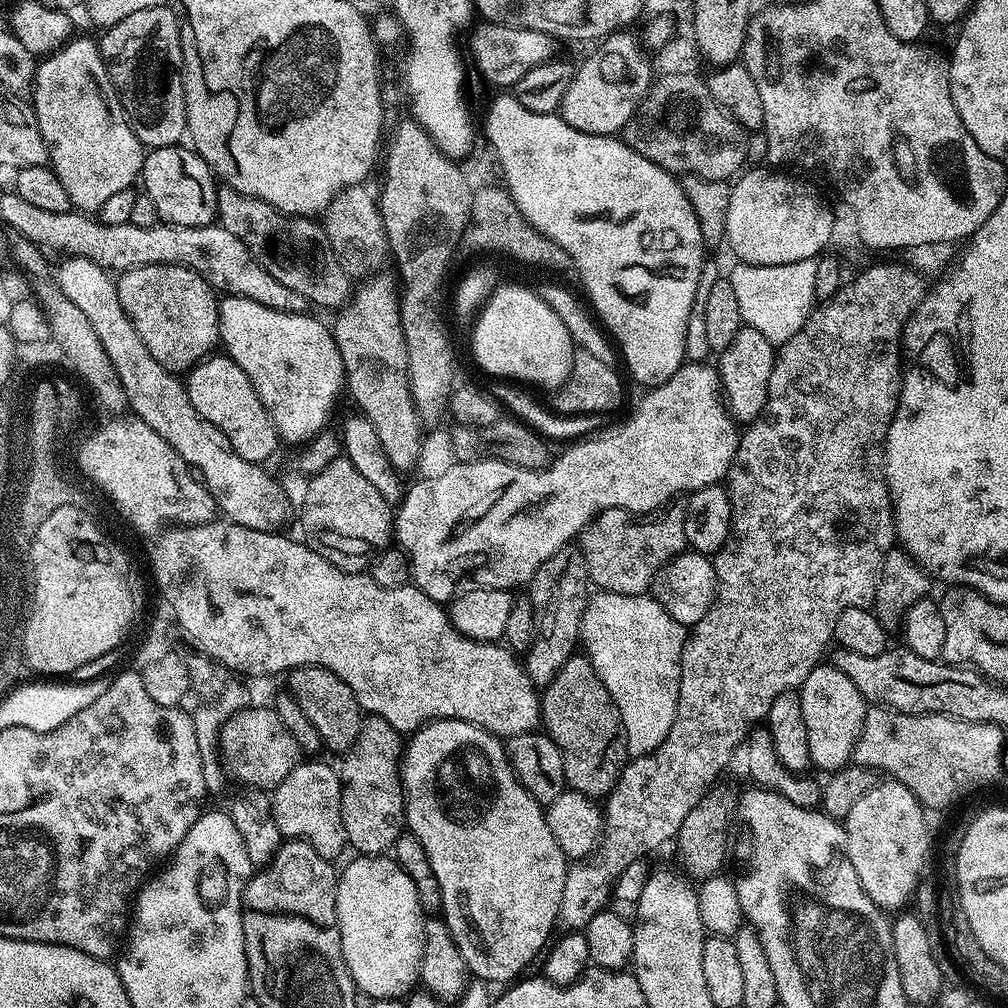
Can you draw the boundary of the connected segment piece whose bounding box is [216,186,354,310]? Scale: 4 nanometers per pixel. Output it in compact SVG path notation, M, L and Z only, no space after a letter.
M227 186L216 189L216 214L221 228L230 230L234 238L246 245L246 250L282 286L302 294L309 305L339 310L351 303L354 280L342 270L327 234L315 219L306 216L285 216L274 206L256 196L247 196Z

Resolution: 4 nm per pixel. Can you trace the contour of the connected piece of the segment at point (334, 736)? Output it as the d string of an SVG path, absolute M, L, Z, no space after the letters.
M316 665L295 668L289 673L288 678L289 691L299 702L312 726L316 728L325 749L338 754L344 754L351 749L360 733L364 714L350 686L342 682L332 671Z

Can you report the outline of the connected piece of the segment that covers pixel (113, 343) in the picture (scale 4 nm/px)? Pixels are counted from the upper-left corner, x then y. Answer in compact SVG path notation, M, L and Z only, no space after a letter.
M65 255L61 260L64 261L60 265L57 263L54 268L55 282L62 290L62 294L66 294L66 298L70 298L70 302L74 302L74 306L78 306L78 310L82 310L82 314L86 314L87 320L92 320L95 330L100 333L100 340L106 354L115 359L121 386L124 387L127 407L131 409L136 419L146 422L146 426L150 426L150 430L159 434L188 464L189 468L202 470L204 487L216 500L217 509L231 523L241 524L263 532L283 529L283 524L288 520L287 494L279 488L271 474L267 472L267 467L250 462L238 455L237 452L233 452L226 434L222 434L222 430L218 430L218 426L206 422L206 418L202 418L202 414L198 414L198 410L194 410L188 397L187 387L182 383L181 377L164 369L152 357L150 350L146 350L142 338L138 338L138 330L134 330L126 310L122 310L122 302L118 302L116 280L110 275L108 269L81 256Z

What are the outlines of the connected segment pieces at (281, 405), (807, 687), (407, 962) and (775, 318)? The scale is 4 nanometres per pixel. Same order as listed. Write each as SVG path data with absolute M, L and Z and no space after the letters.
M225 295L223 299L219 301L220 306L220 344L222 345L223 351L228 355L230 359L233 360L238 366L242 366L242 370L246 374L246 378L250 378L250 382L254 386L254 390L258 394L258 398L262 402L262 406L264 409L270 414L270 418L274 422L274 426L276 427L276 431L278 433L279 439L281 441L289 440L290 443L296 444L295 446L303 445L305 442L312 439L312 437L316 436L318 433L325 431L326 425L324 424L328 420L328 415L332 412L332 407L336 404L336 399L339 398L340 392L342 396L342 389L345 387L346 381L344 379L344 367L342 366L342 354L338 354L338 346L336 345L336 340L332 337L331 327L326 323L323 324L320 320L315 320L312 317L312 314L297 314L294 312L279 312L278 310L270 310L270 306L262 306L262 302L258 302L257 300L251 300L250 298L242 298L241 296L230 296Z
M821 662L800 685L798 689L802 718L806 722L806 739L810 741L810 758L813 765L821 768L824 774L837 772L851 761L854 742L862 734L864 719L869 705L864 695L831 662Z
M387 855L355 857L339 873L336 882L336 925L340 928L342 954L348 973L357 989L373 996L374 1000L404 998L417 987L420 978L420 959L424 945L425 913L420 911L414 882Z
M804 260L788 265L750 265L737 263L730 273L734 294L738 297L741 321L758 330L774 346L785 344L808 320L817 303L814 290L816 260Z

